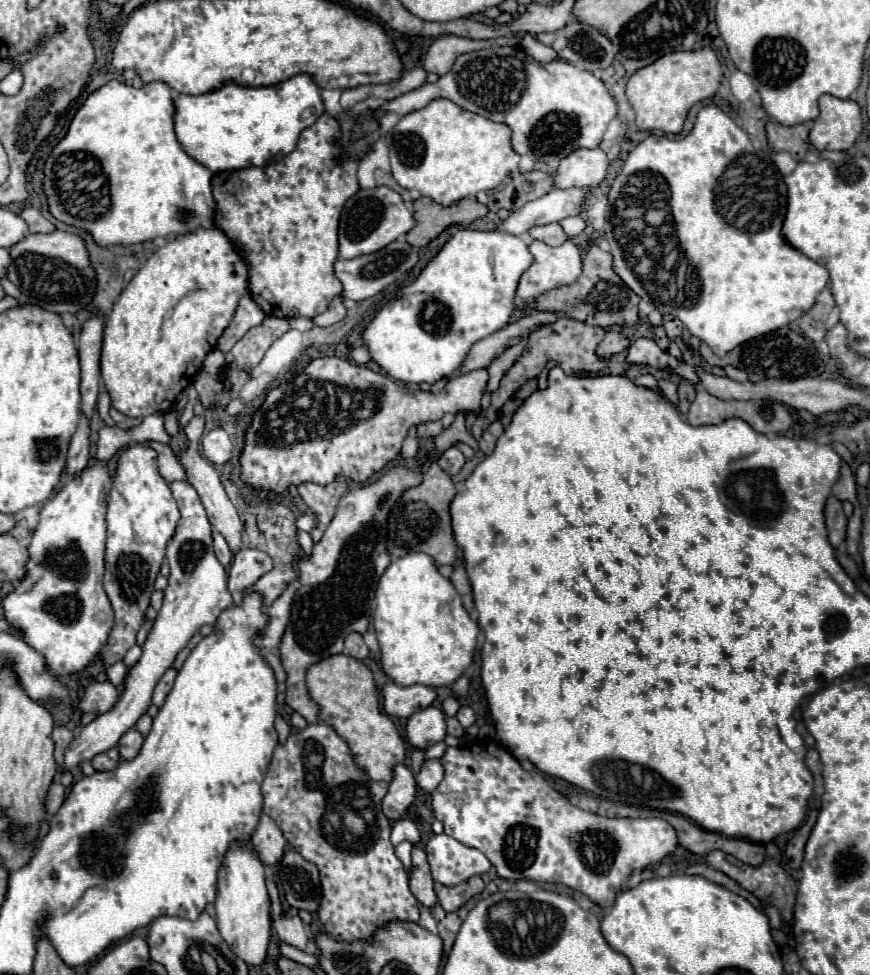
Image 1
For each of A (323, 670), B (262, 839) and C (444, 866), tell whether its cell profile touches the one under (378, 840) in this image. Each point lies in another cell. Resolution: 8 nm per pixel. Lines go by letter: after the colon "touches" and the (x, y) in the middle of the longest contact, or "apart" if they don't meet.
A: touches (352, 753)
B: touches (277, 825)
C: apart

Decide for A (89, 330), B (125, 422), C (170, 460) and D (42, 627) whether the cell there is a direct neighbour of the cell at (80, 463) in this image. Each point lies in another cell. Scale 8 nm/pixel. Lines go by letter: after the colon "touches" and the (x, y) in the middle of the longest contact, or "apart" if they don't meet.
A: touches (85, 414)
B: apart
C: apart
D: touches (83, 468)

